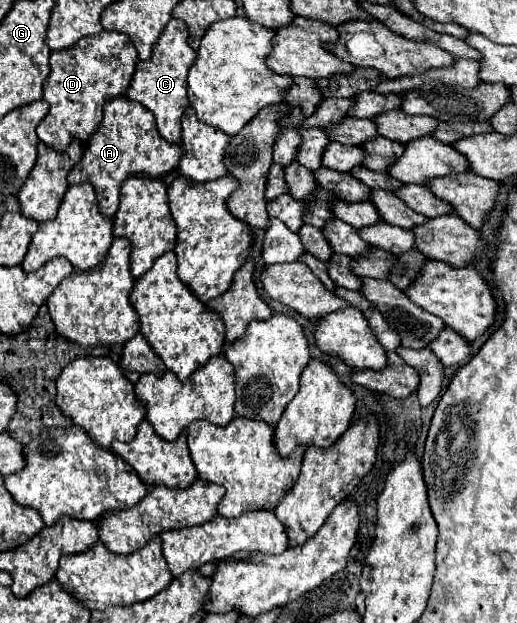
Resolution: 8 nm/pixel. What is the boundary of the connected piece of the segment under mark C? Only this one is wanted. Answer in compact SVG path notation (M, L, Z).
M171 19L169 25L163 29L157 45L153 45L153 55L149 61L139 61L135 75L131 79L131 85L125 93L127 99L133 99L141 105L145 105L157 121L159 135L169 141L169 143L179 143L181 141L181 117L185 109L189 107L187 101L187 71L195 61L195 51L187 43L187 27Z

